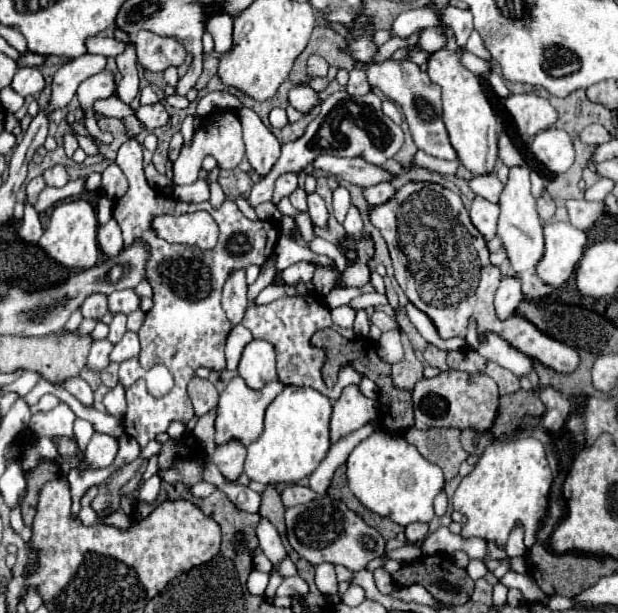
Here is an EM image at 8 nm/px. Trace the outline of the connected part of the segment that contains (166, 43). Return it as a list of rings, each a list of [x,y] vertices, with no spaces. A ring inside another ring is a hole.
[[[147,30],[137,34],[137,58],[145,70],[163,72],[169,66],[181,66],[185,56],[185,48],[173,38],[157,36]]]

